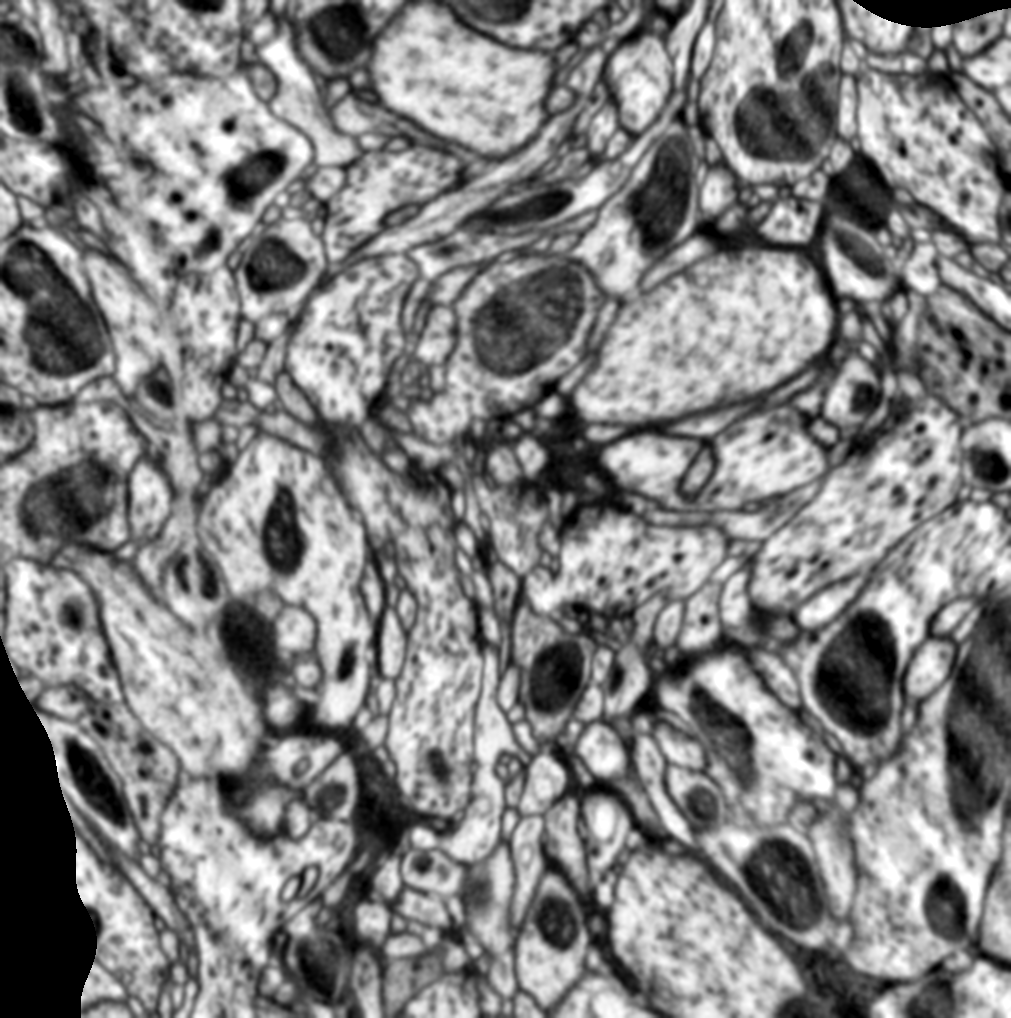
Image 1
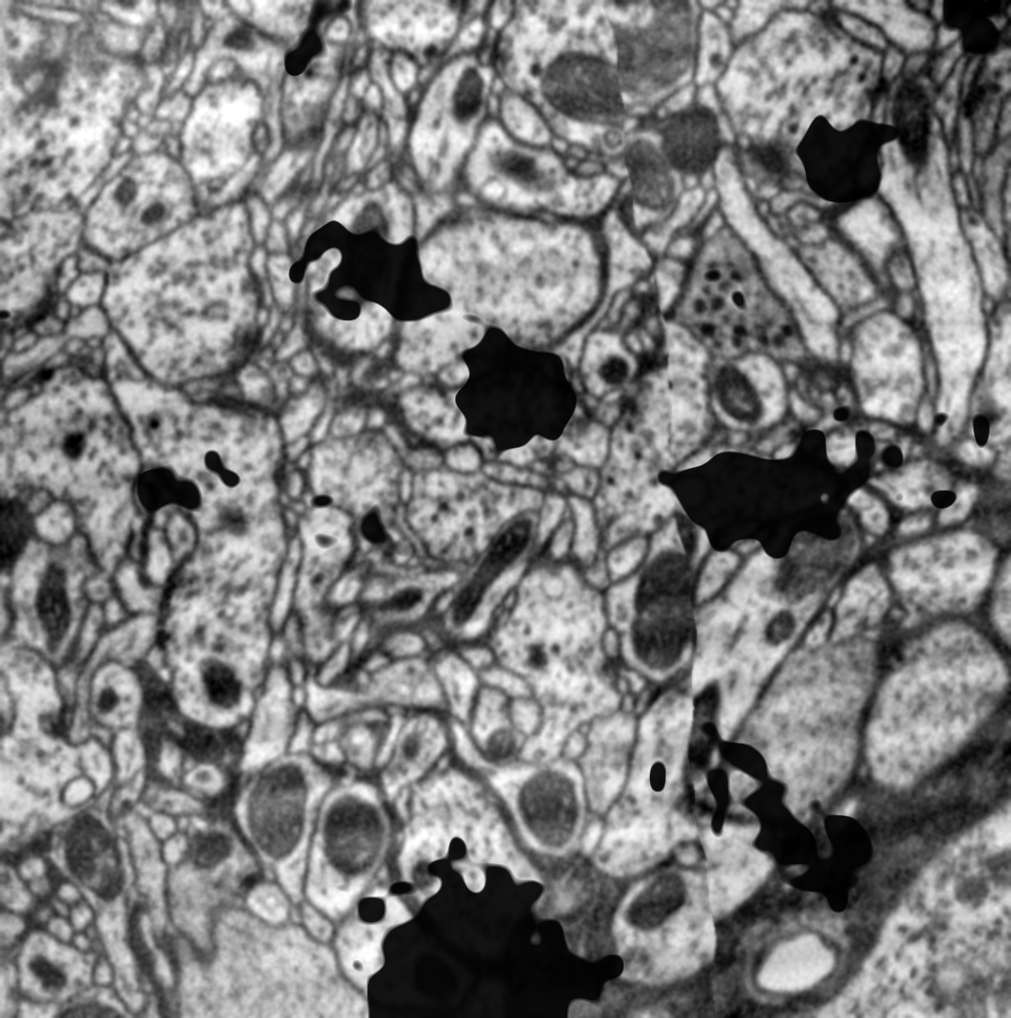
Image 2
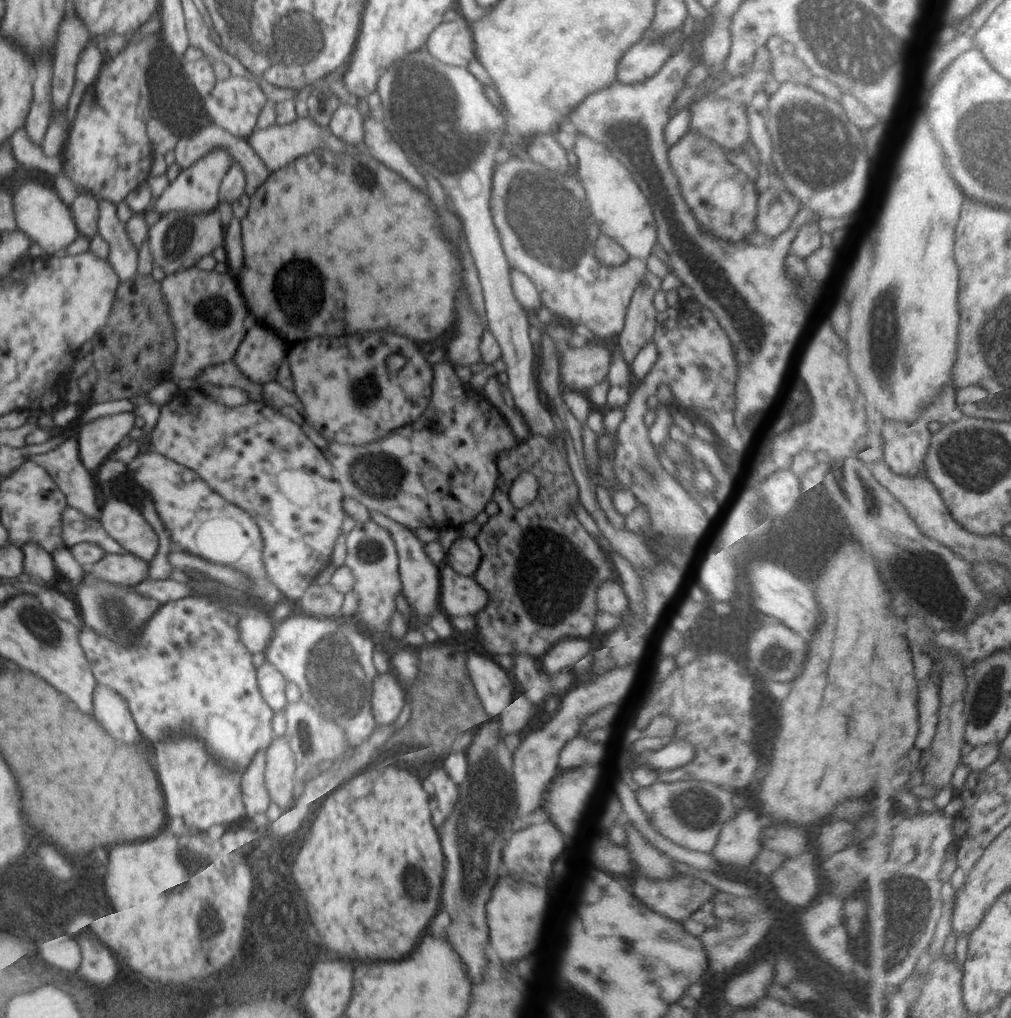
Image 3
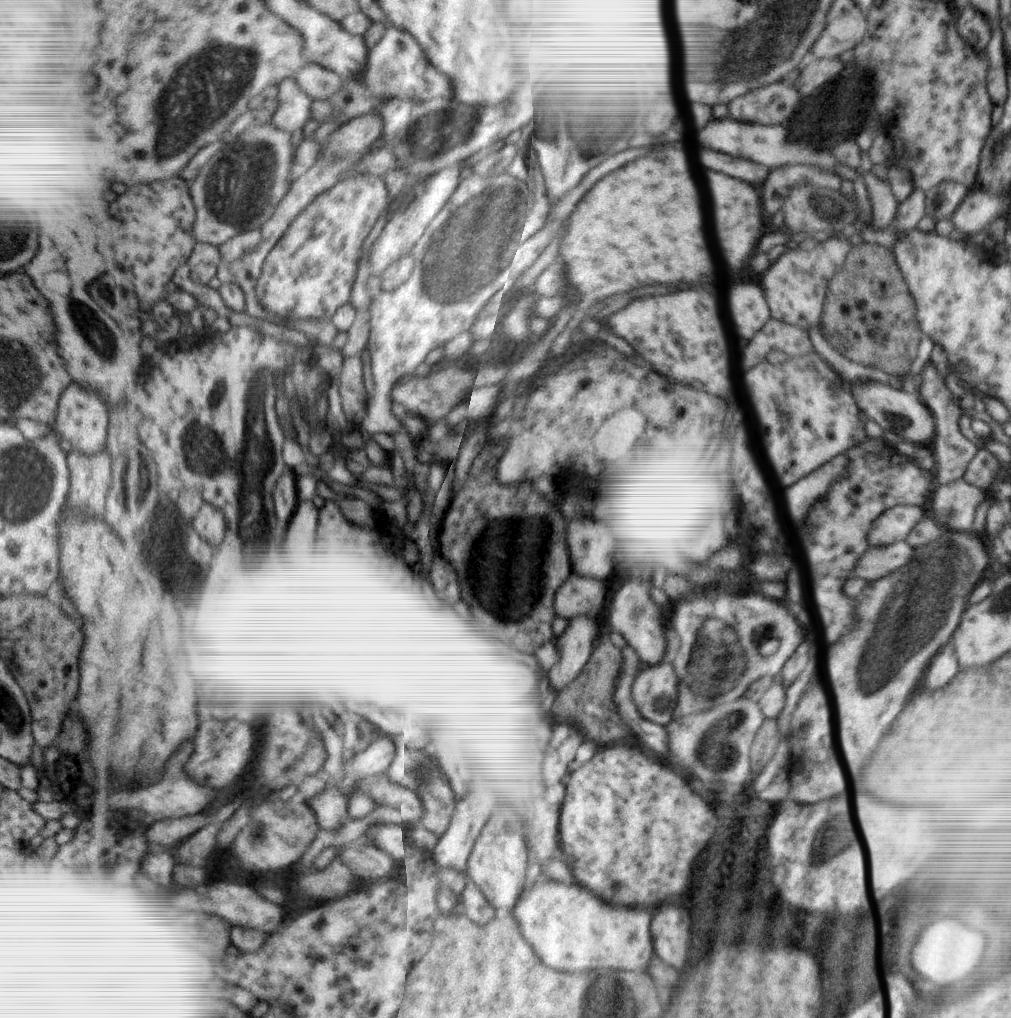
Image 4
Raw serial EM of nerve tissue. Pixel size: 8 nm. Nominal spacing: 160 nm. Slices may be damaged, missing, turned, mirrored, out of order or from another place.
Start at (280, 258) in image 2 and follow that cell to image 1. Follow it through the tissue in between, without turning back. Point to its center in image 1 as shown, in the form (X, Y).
(439, 339)

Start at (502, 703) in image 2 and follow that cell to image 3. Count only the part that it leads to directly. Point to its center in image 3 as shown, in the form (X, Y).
(386, 698)

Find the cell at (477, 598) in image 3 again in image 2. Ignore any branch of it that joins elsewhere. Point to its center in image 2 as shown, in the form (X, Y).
(403, 644)

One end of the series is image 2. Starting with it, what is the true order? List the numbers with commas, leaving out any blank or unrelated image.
2, 1, 4, 3

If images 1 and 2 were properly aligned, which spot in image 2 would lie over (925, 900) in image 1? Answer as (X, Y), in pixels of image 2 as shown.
(674, 807)

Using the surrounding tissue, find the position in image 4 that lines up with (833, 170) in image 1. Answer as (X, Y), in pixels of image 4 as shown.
(798, 94)

